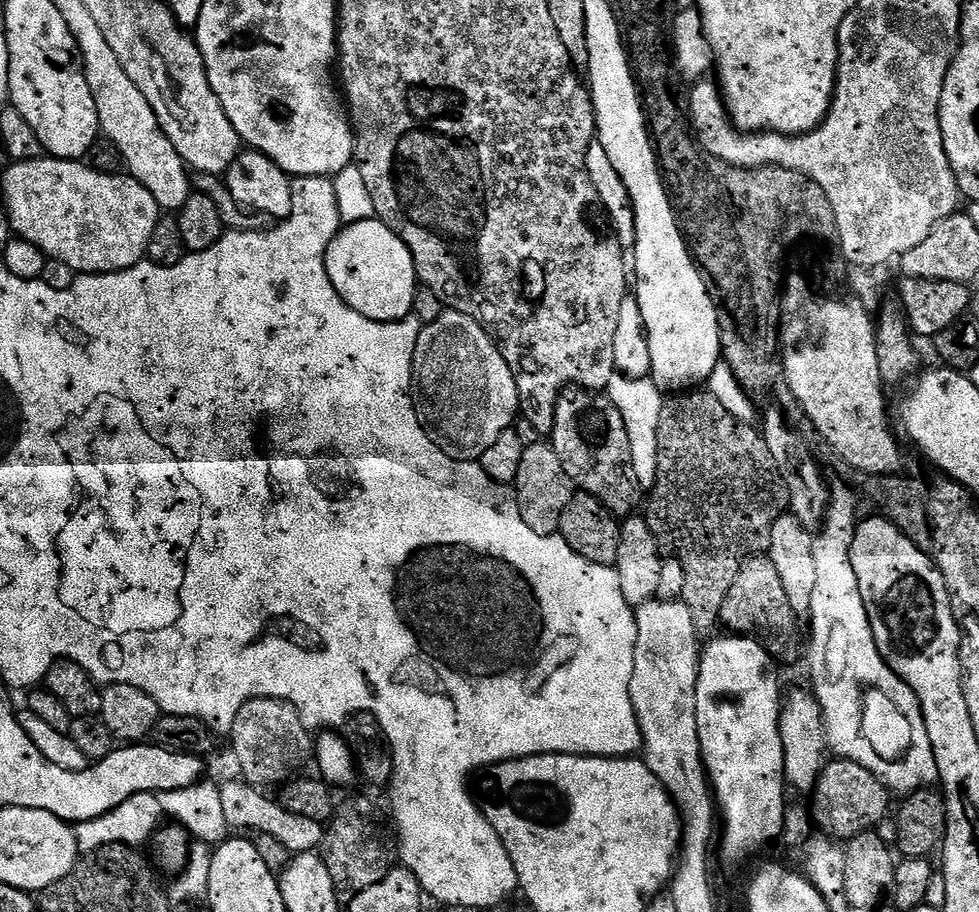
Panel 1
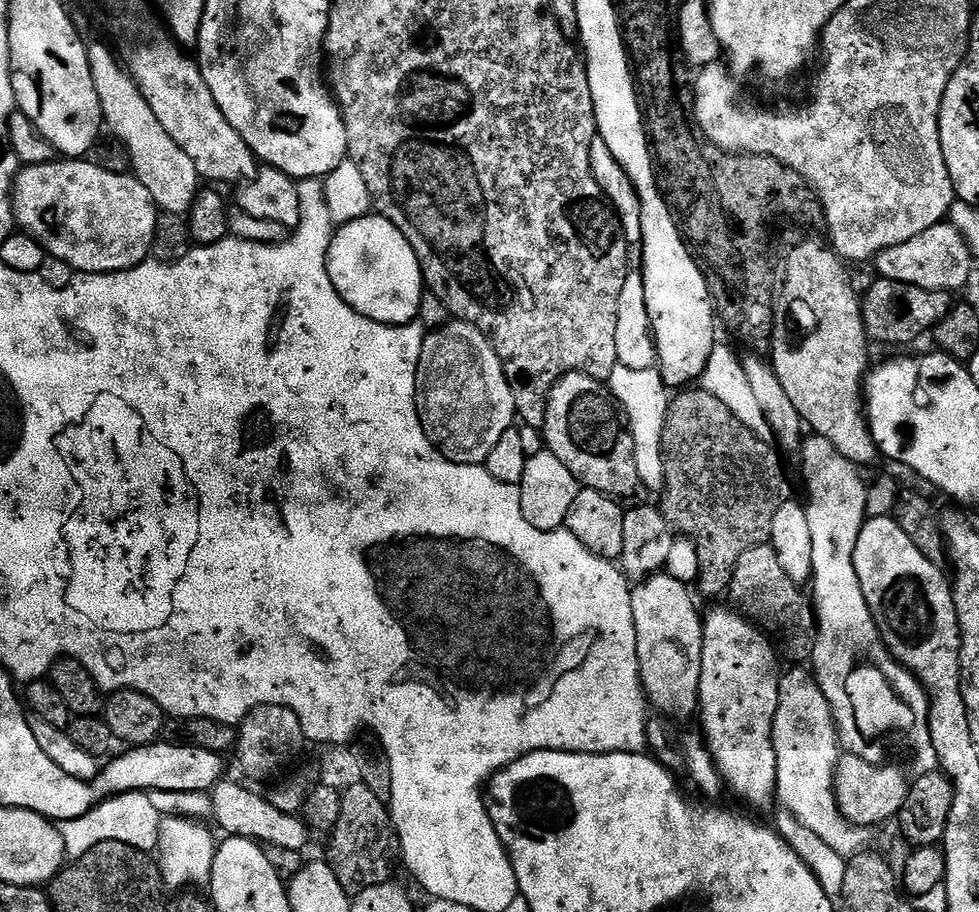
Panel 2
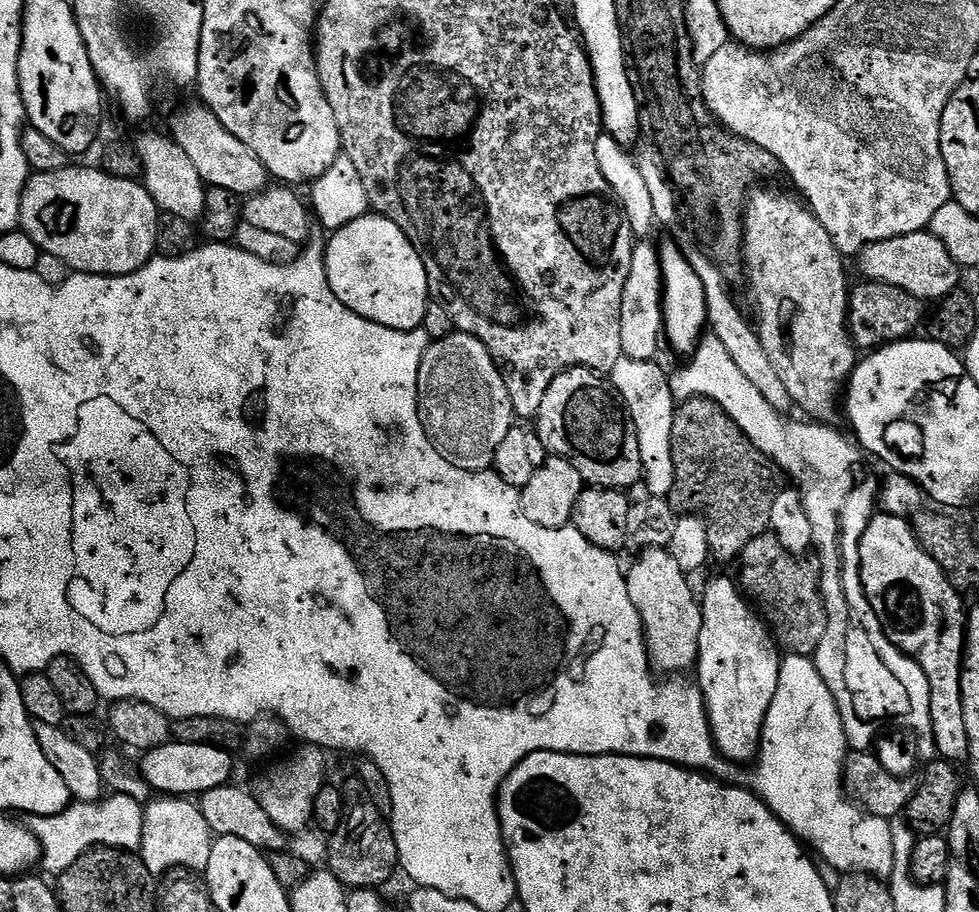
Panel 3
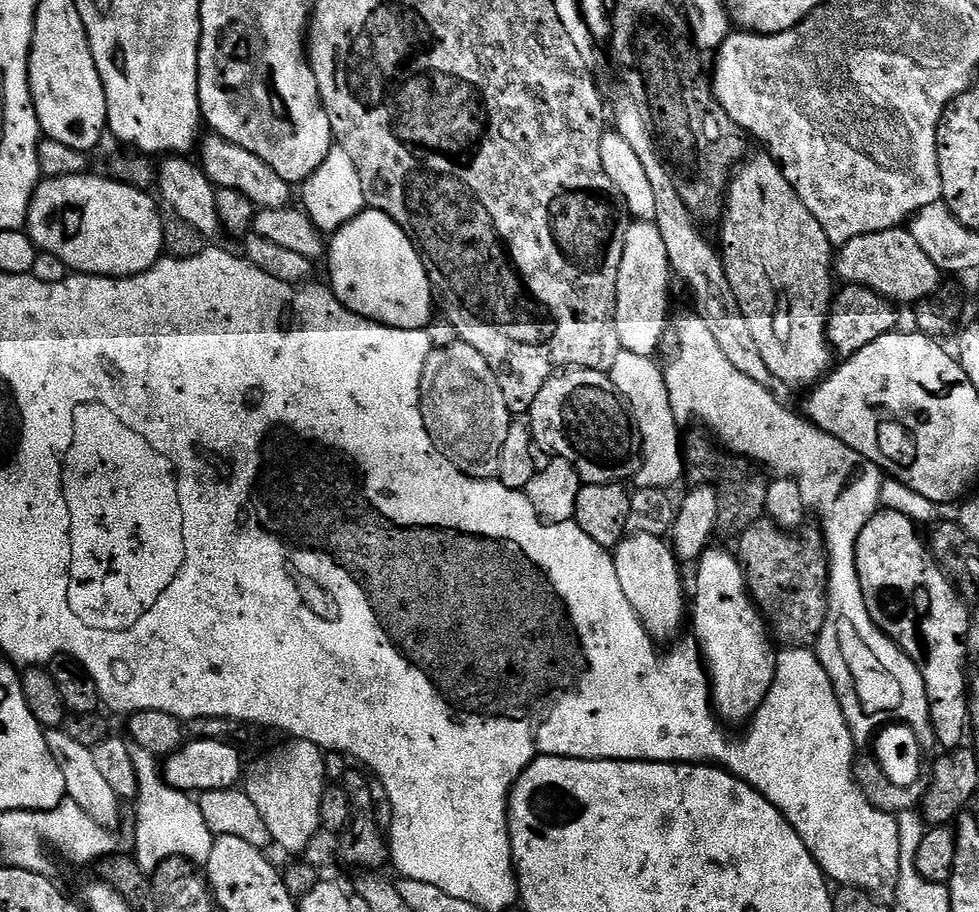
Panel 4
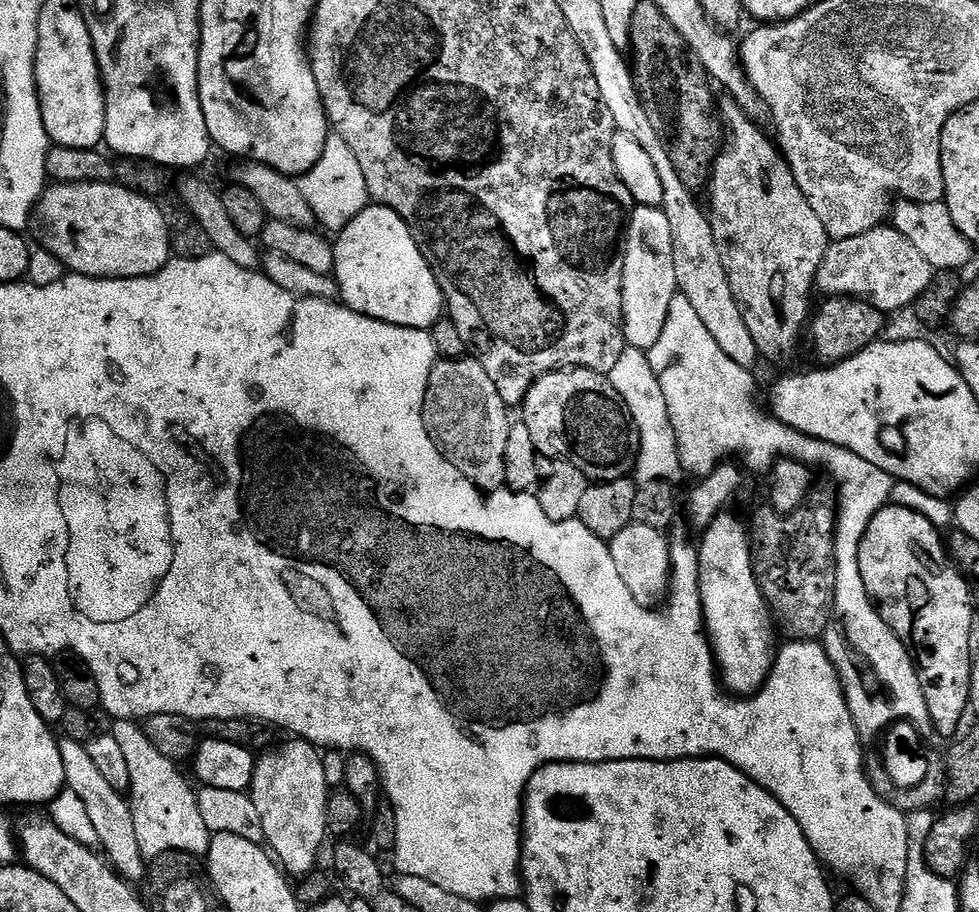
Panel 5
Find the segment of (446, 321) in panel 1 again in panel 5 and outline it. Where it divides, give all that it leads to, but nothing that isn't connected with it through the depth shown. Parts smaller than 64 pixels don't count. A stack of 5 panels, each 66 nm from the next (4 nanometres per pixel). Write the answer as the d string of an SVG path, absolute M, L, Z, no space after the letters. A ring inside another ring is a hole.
M475 358L459 360L437 359L430 370L430 382L426 386L424 399L424 425L438 450L462 473L466 479L487 494L505 487L504 459L506 458L506 438L510 427L508 420L509 405L502 402L498 386L490 382L490 374L482 370L480 361Z

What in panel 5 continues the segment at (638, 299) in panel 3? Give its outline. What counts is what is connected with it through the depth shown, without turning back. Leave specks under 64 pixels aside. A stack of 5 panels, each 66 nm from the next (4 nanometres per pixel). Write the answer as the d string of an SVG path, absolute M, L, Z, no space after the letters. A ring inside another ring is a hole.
M633 207L624 238L624 269L622 270L622 314L624 339L629 348L652 350L662 338L670 302L678 294L674 274L674 242L670 222L666 222L663 207Z

